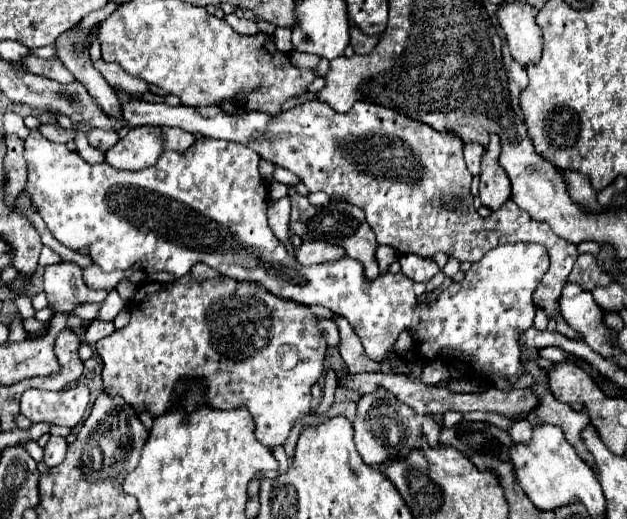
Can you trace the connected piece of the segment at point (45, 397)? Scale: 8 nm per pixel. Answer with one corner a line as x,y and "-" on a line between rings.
78,383
68,391
40,391
28,389
22,399
22,415
30,421
46,421
50,425
76,427
84,417
90,401
90,391
86,385

